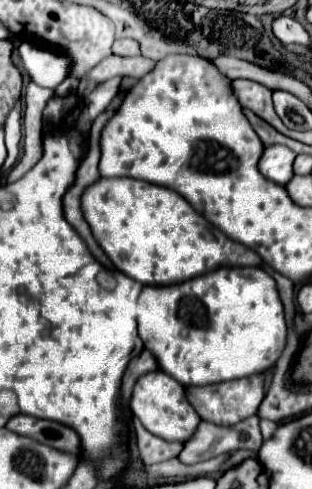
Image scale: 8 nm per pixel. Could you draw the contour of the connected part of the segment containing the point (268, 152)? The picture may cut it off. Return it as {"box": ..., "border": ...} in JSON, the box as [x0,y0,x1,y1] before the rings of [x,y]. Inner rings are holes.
{"box":[259,146,295,184],"border":[[[285,146],[263,148],[259,160],[259,172],[275,184],[287,184],[293,178],[293,160],[295,152]]]}

